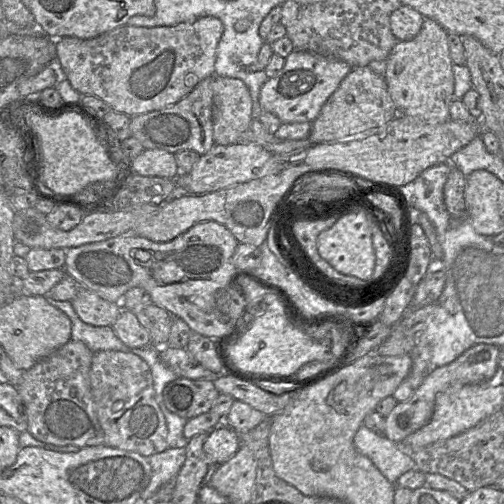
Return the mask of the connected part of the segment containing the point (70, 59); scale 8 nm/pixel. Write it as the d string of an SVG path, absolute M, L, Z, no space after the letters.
M214 16L175 26L140 27L123 25L95 38L66 36L55 40L61 76L81 95L92 95L107 103L112 110L129 117L161 110L174 105L188 95L196 85L215 74L218 43L224 31L223 23Z

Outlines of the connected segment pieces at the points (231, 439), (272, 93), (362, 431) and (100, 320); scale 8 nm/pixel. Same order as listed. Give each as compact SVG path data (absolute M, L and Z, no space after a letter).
M220 426L204 442L203 450L217 464L231 459L240 447L240 435L230 426Z
M294 50L285 59L280 73L268 78L259 94L259 102L264 111L276 115L282 123L313 122L322 106L341 81L353 68L343 60Z
M363 424L354 436L354 445L393 485L396 485L402 474L416 469L414 459L410 455L413 449L405 448L403 443L395 443L384 435L378 435Z
M85 288L70 302L82 322L97 327L112 326L123 309L121 303L105 300Z

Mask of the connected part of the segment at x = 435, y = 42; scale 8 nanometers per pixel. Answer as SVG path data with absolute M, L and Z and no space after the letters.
M424 17L419 33L408 41L398 41L386 59L385 81L397 108L397 115L421 119L427 123L443 123L449 119L449 107L454 99L453 62L450 57L448 32L435 20Z

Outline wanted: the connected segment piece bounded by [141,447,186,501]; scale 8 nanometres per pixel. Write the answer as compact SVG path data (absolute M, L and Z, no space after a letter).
M168 448L147 457L152 468L152 477L141 497L149 499L162 485L174 481L186 459L184 448Z

